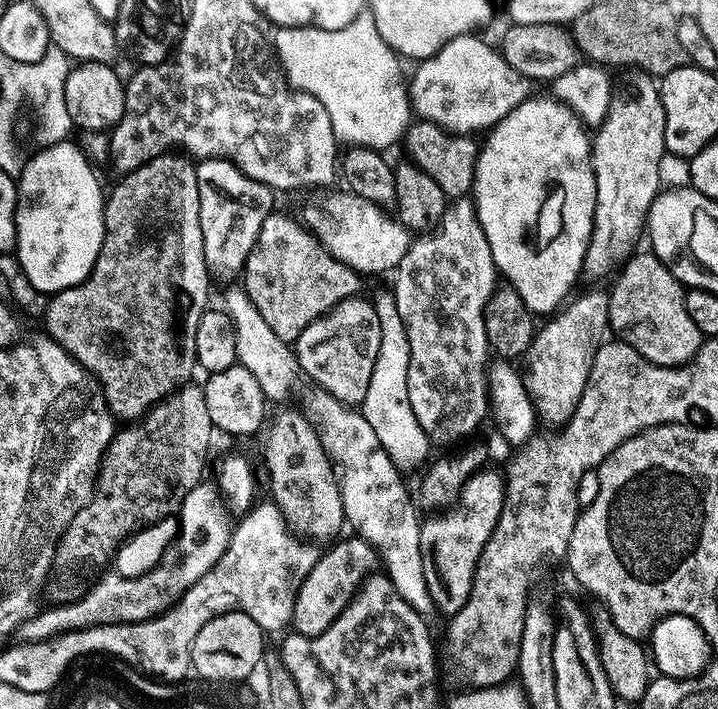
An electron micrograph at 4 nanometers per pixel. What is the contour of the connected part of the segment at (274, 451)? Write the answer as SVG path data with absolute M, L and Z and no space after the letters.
M299 410L291 411L280 412L273 420L271 417L266 428L268 437L264 440L264 464L268 467L268 480L272 483L270 500L288 524L289 532L308 542L331 541L341 535L340 527L343 529L346 524L340 487L336 484L336 475L326 450L322 450L322 442L318 442L318 434Z

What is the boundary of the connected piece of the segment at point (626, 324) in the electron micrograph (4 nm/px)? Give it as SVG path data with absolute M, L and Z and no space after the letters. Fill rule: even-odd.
M648 250L633 254L619 269L615 280L616 285L608 292L608 323L611 331L625 344L638 350L638 354L642 354L651 364L675 368L677 364L688 363L700 349L702 337L698 326L694 326L694 321L690 319L690 314L686 314L685 285L676 280L668 267Z

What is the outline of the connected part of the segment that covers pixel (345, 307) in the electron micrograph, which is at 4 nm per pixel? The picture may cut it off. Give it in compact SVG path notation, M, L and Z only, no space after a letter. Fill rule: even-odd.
M354 295L349 296L347 300L338 302L325 316L319 316L317 320L310 322L310 326L306 326L306 330L302 330L302 334L294 342L296 357L304 373L318 386L322 386L327 392L334 394L334 398L338 398L338 402L349 406L360 406L363 399L366 398L371 371L378 355L380 338L380 326L375 306L371 299L360 299L359 295Z

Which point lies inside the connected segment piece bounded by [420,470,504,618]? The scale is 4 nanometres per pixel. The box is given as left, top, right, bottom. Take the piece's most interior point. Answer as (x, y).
(451, 542)

